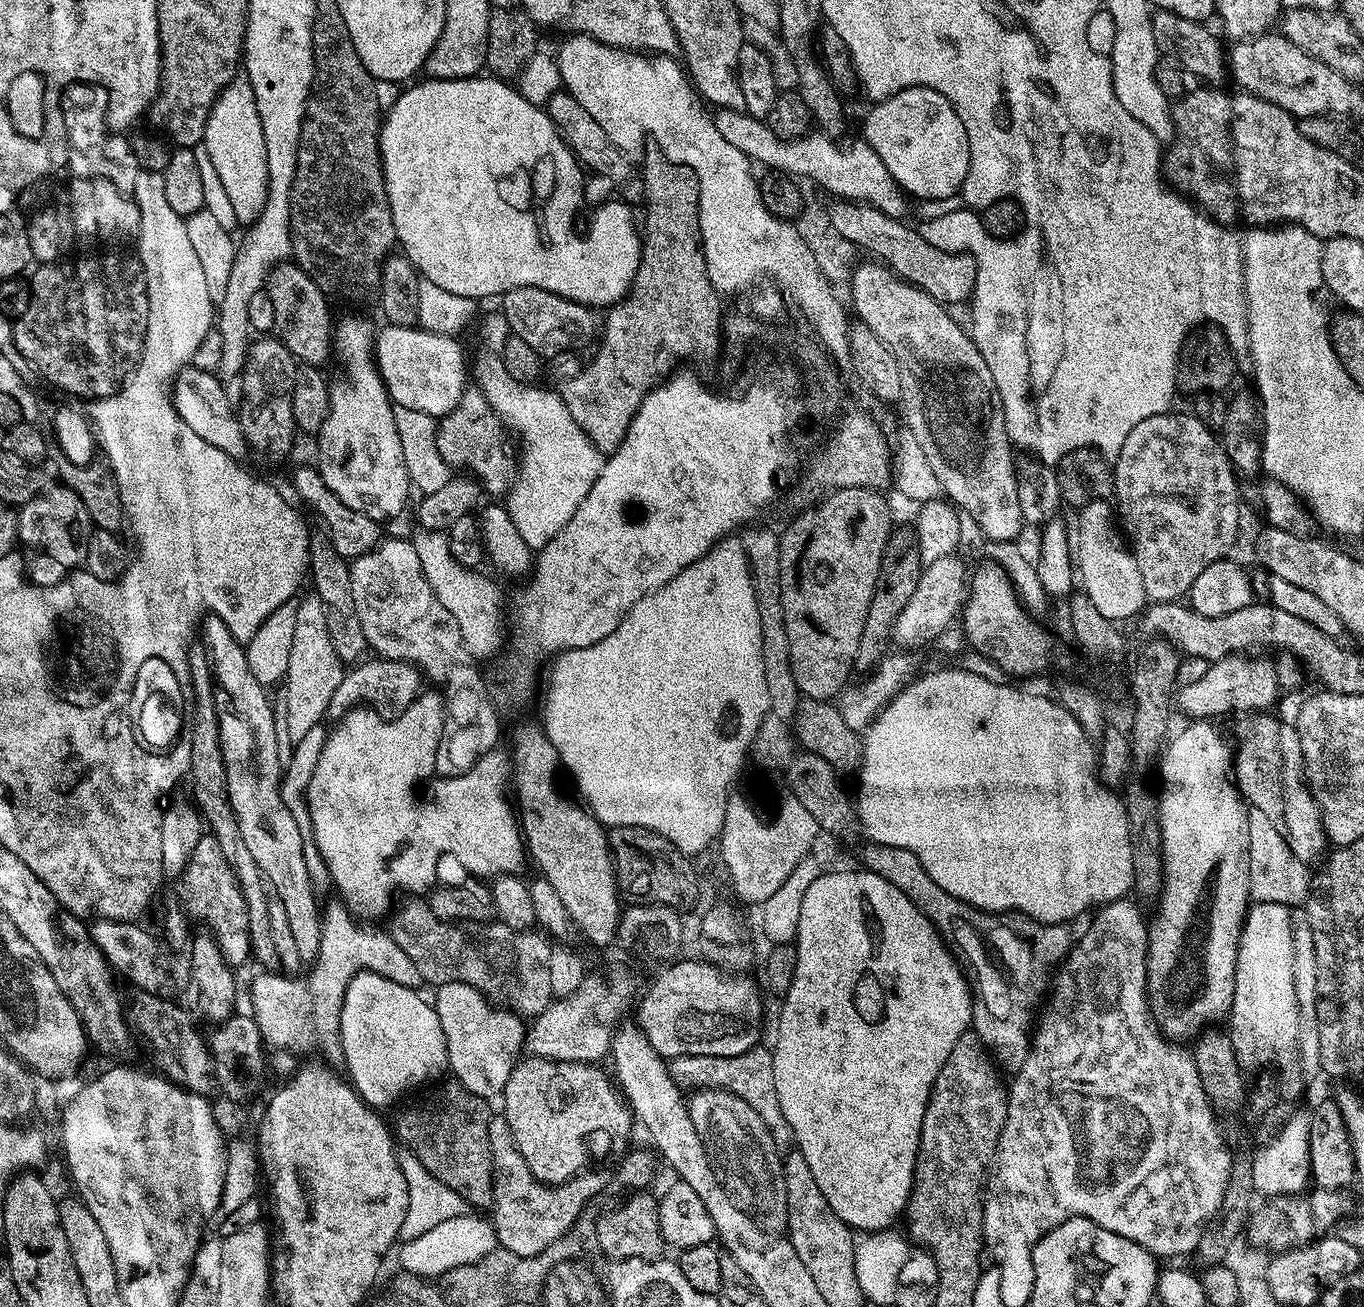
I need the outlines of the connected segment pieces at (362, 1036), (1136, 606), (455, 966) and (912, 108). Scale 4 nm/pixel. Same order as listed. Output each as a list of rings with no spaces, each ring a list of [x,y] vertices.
[[[360,972],[348,983],[346,994],[343,998],[342,1014],[340,1015],[340,1048],[343,1050],[342,1062],[350,1074],[348,1078],[352,1086],[371,1107],[383,1108],[382,1106],[394,1104],[414,1088],[436,1079],[447,1069],[448,1051],[446,1050],[446,1038],[442,1031],[442,1024],[438,1019],[435,1007],[429,1001],[427,1003],[420,994],[417,989],[402,986],[392,979],[383,978],[382,975],[374,974],[373,972]]]
[[[1107,499],[1091,500],[1079,509],[1078,580],[1082,591],[1094,602],[1102,618],[1113,622],[1139,617],[1146,607],[1142,573],[1118,523],[1117,513]]]
[[[408,898],[405,900],[408,901],[400,909],[397,907],[391,913],[390,934],[394,942],[402,946],[403,952],[414,962],[414,966],[418,966],[418,974],[425,985],[439,986],[446,982],[462,982],[466,986],[478,989],[482,995],[492,1001],[493,1005],[503,1006],[524,1018],[535,1018],[547,1010],[553,999],[550,990],[552,948],[550,944],[547,944],[549,941],[539,931],[515,932],[510,926],[499,922],[460,923],[439,920],[434,918],[430,906],[423,899]]]
[[[904,88],[871,107],[862,139],[882,158],[882,166],[890,170],[898,186],[920,200],[955,197],[970,170],[970,142],[951,102],[929,88]]]

